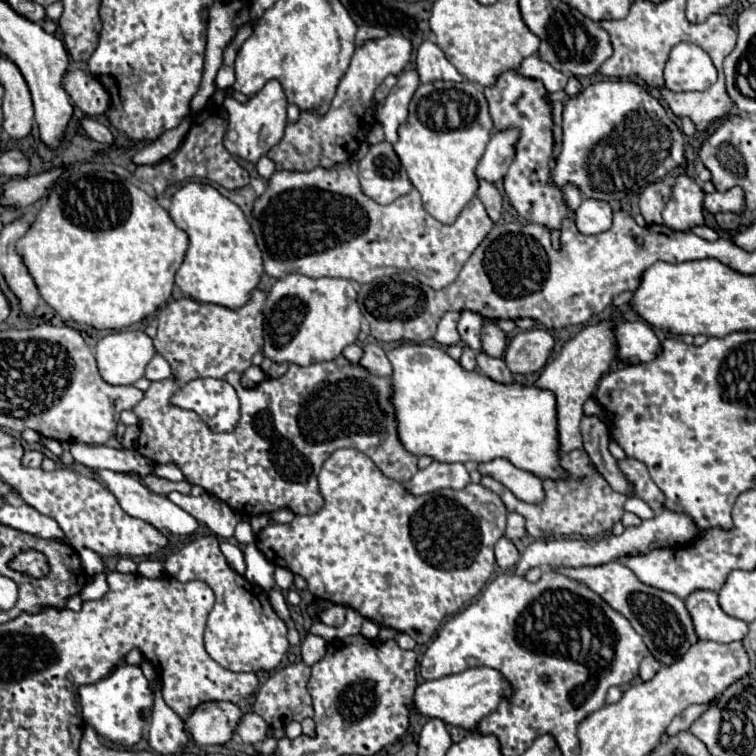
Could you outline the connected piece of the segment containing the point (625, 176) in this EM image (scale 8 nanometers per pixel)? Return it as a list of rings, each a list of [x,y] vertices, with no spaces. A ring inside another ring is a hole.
[[[600,81],[588,85],[582,93],[572,97],[564,107],[564,141],[562,151],[552,169],[552,183],[562,187],[574,183],[584,197],[602,201],[620,201],[630,193],[642,189],[678,167],[684,159],[684,133],[668,117],[666,109],[636,81]]]

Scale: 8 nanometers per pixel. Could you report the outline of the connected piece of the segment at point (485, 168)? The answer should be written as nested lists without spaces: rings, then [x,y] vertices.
[[[510,129],[510,131],[496,131],[488,145],[486,151],[476,167],[476,177],[496,183],[502,181],[512,159],[514,159],[514,143],[518,139],[518,131]]]

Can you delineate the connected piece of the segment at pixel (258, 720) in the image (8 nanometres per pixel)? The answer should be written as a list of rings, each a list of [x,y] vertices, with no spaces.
[[[252,711],[244,713],[244,715],[240,717],[236,729],[234,729],[234,733],[236,733],[244,743],[250,743],[250,745],[252,745],[252,743],[258,743],[258,741],[264,741],[266,731],[268,731],[266,721],[264,721],[260,715],[252,713]]]

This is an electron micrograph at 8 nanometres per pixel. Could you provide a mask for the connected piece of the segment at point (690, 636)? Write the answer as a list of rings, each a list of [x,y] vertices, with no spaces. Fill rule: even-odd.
[[[608,563],[598,567],[558,567],[558,573],[566,575],[572,581],[578,581],[598,593],[612,609],[622,613],[630,625],[636,629],[638,635],[642,635],[646,647],[660,663],[672,663],[674,655],[680,655],[688,649],[688,645],[696,643],[698,637],[692,629],[692,621],[688,617],[688,611],[684,607],[684,601],[678,599],[672,593],[660,591],[656,587],[644,585],[626,565],[622,563]]]

